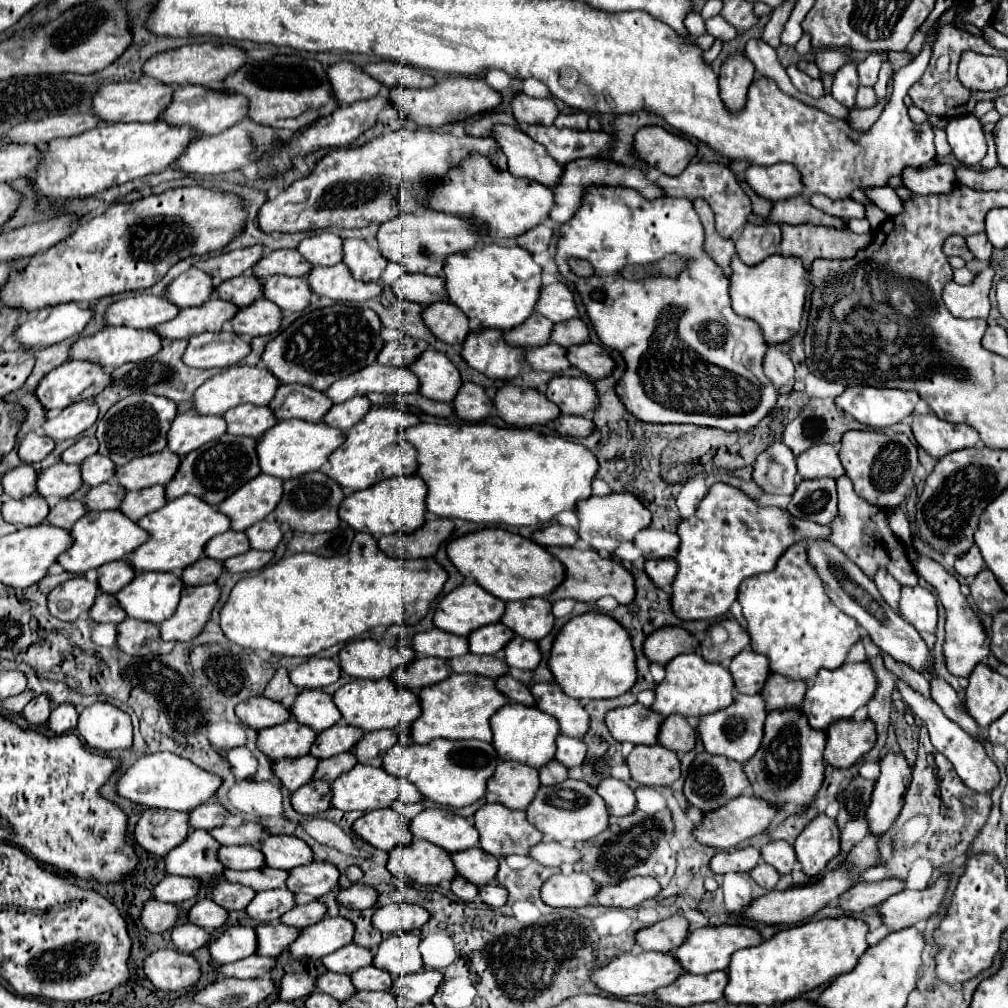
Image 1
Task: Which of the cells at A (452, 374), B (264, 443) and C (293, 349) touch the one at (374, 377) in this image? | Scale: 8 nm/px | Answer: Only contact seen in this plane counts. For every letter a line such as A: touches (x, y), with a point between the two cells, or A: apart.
A: touches (415, 376)
B: apart
C: touches (349, 374)

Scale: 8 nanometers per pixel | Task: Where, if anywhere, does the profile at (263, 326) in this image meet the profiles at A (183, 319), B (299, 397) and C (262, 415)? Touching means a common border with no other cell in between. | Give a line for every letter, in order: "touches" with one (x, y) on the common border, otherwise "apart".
A: touches (232, 316)
B: apart
C: apart

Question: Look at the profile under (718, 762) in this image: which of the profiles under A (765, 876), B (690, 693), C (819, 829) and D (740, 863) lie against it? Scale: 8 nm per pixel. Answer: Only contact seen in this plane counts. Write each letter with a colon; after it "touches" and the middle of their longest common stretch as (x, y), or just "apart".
A: apart
B: apart
C: apart
D: apart

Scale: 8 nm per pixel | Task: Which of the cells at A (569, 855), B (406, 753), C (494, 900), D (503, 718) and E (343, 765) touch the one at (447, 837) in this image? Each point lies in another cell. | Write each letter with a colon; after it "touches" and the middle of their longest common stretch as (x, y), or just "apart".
A: apart
B: touches (445, 806)
C: apart
D: apart
E: apart

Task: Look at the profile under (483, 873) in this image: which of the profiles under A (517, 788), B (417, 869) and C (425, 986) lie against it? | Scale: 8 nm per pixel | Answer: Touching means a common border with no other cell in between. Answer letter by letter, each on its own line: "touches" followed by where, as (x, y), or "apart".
A: apart
B: touches (453, 864)
C: apart

